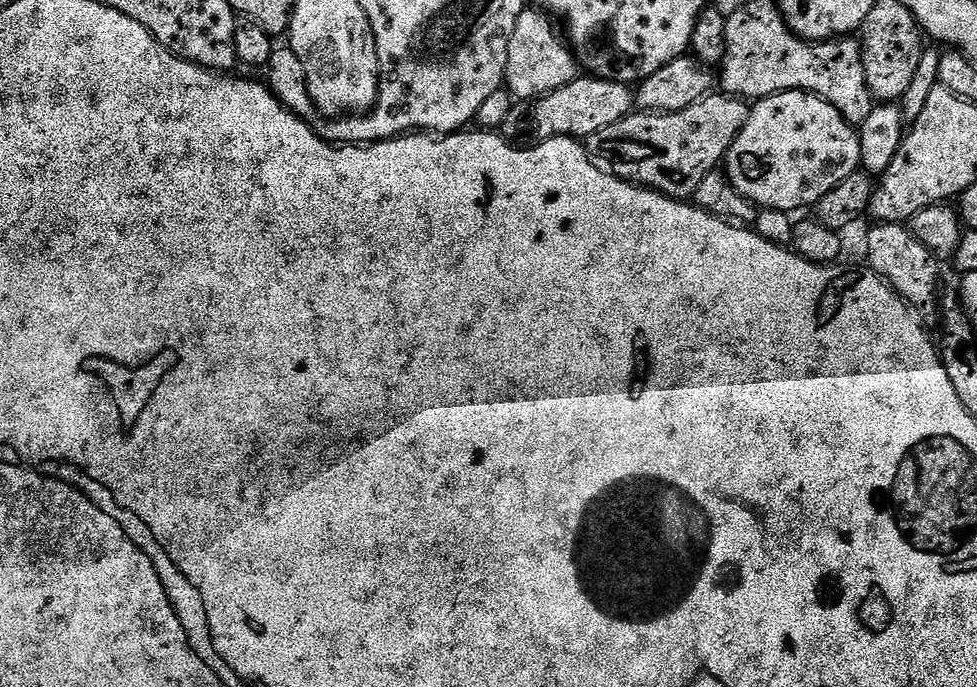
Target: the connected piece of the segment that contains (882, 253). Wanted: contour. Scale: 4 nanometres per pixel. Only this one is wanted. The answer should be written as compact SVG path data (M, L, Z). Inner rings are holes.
M873 223L869 236L867 267L878 273L901 296L909 308L924 313L930 311L935 304L937 307L938 293L941 291L941 261L937 260L934 254L930 254L930 250L922 246L922 242L918 242L918 238L914 238L914 234L903 223ZM936 291L938 291L937 296Z

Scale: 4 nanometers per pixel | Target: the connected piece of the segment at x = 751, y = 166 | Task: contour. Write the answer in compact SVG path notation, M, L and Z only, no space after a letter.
M779 92L765 100L755 101L751 105L746 122L728 147L726 157L726 175L728 181L757 209L773 208L789 214L796 214L799 208L811 209L842 178L850 178L860 168L859 131L830 102L818 98L812 92Z

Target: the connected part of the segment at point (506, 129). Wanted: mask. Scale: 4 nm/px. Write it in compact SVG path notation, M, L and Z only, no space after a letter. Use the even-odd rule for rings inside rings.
M584 74L574 82L549 92L547 96L539 97L533 112L532 107L528 102L513 103L510 118L502 129L505 137L516 138L512 136L520 136L525 131L524 136L528 139L525 141L528 142L552 140L556 136L587 138L598 130L606 130L606 126L614 126L614 122L629 115L634 108L634 92L629 85L617 80L601 80L599 76ZM531 124L533 129L528 128Z

